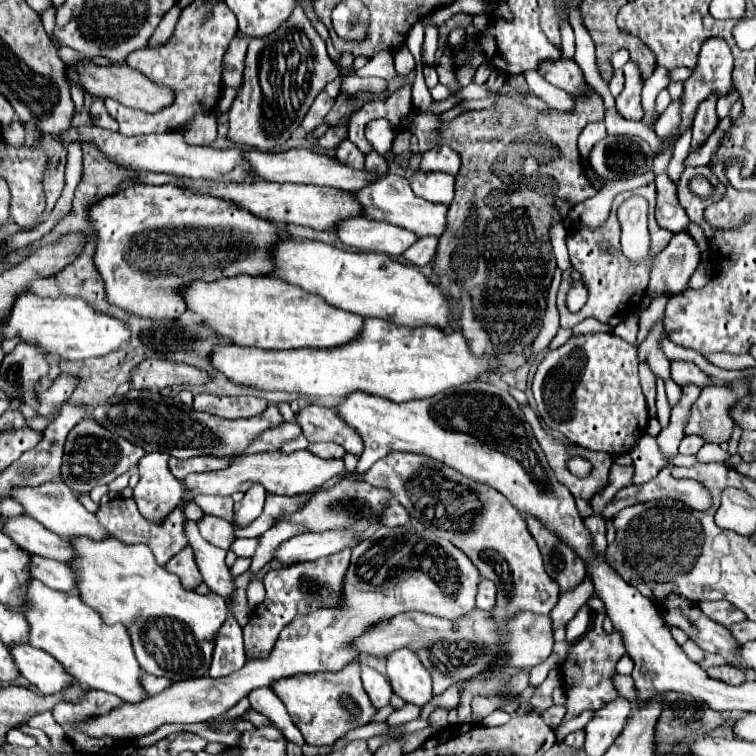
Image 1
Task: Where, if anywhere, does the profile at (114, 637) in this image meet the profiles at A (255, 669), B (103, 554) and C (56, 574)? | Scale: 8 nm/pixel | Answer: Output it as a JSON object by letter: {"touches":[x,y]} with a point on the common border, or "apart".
{"A":{"touches":[135,703]},"B":{"touches":[113,623]},"C":{"touches":[52,588]}}

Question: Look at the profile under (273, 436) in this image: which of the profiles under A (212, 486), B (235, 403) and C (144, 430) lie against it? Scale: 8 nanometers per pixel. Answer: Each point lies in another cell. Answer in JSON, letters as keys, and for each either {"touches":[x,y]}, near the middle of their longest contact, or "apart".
{"A":{"touches":[259,452]},"B":"apart","C":{"touches":[261,432]}}

